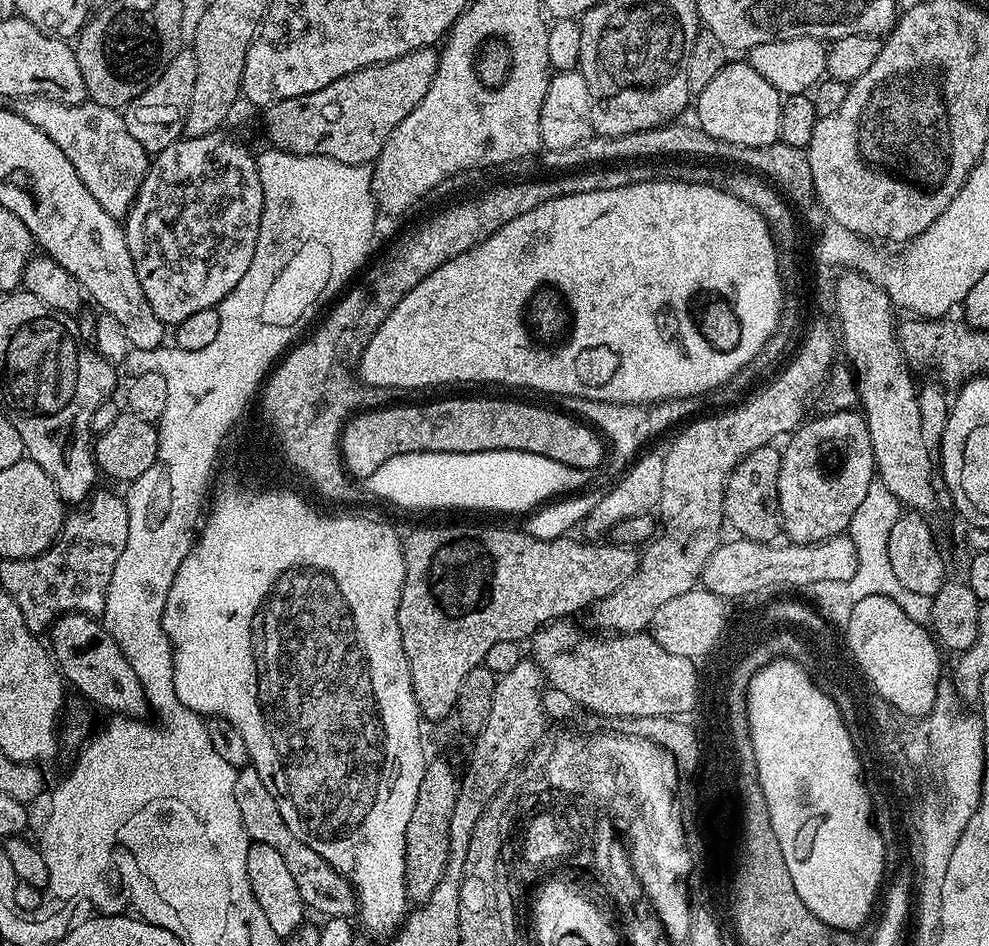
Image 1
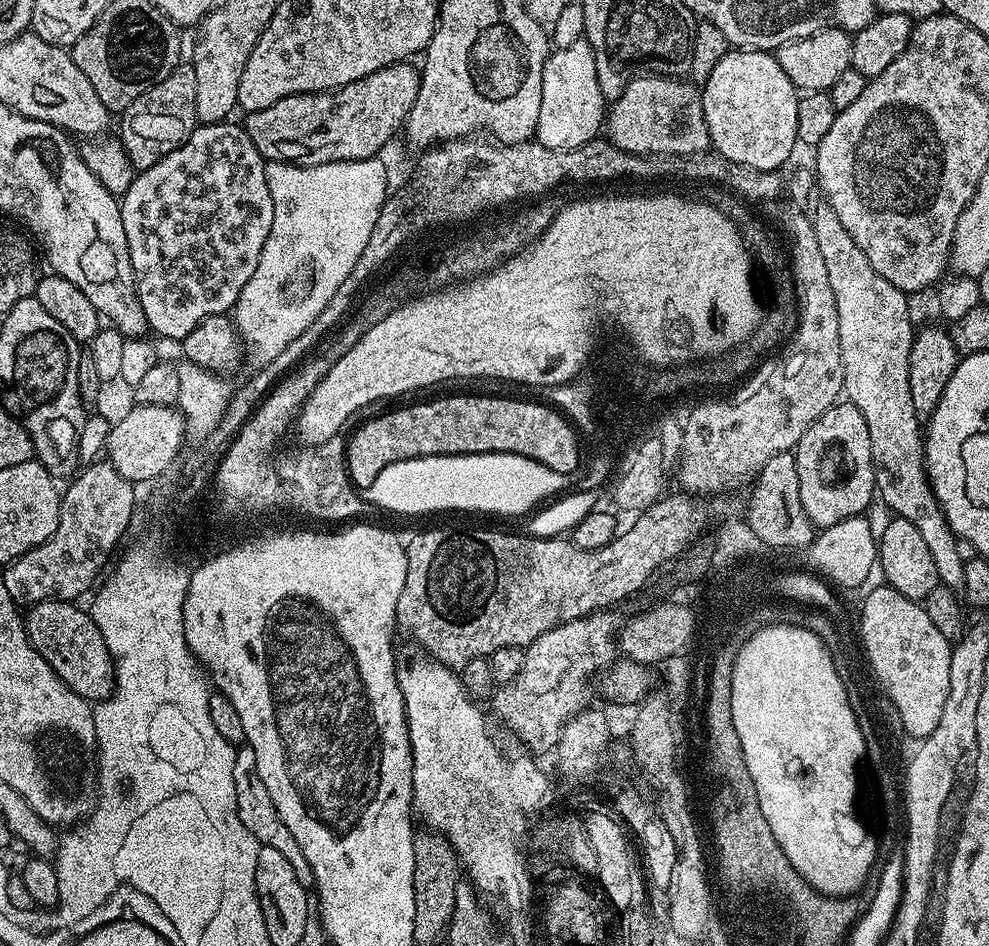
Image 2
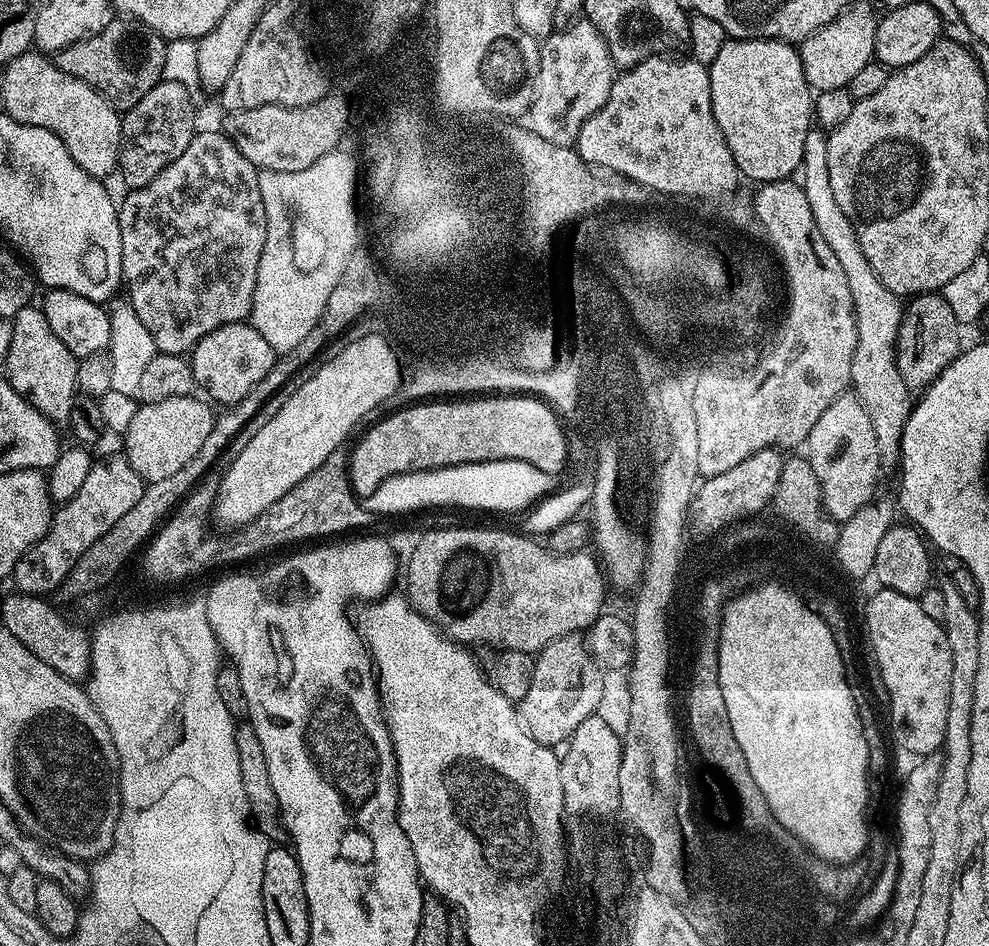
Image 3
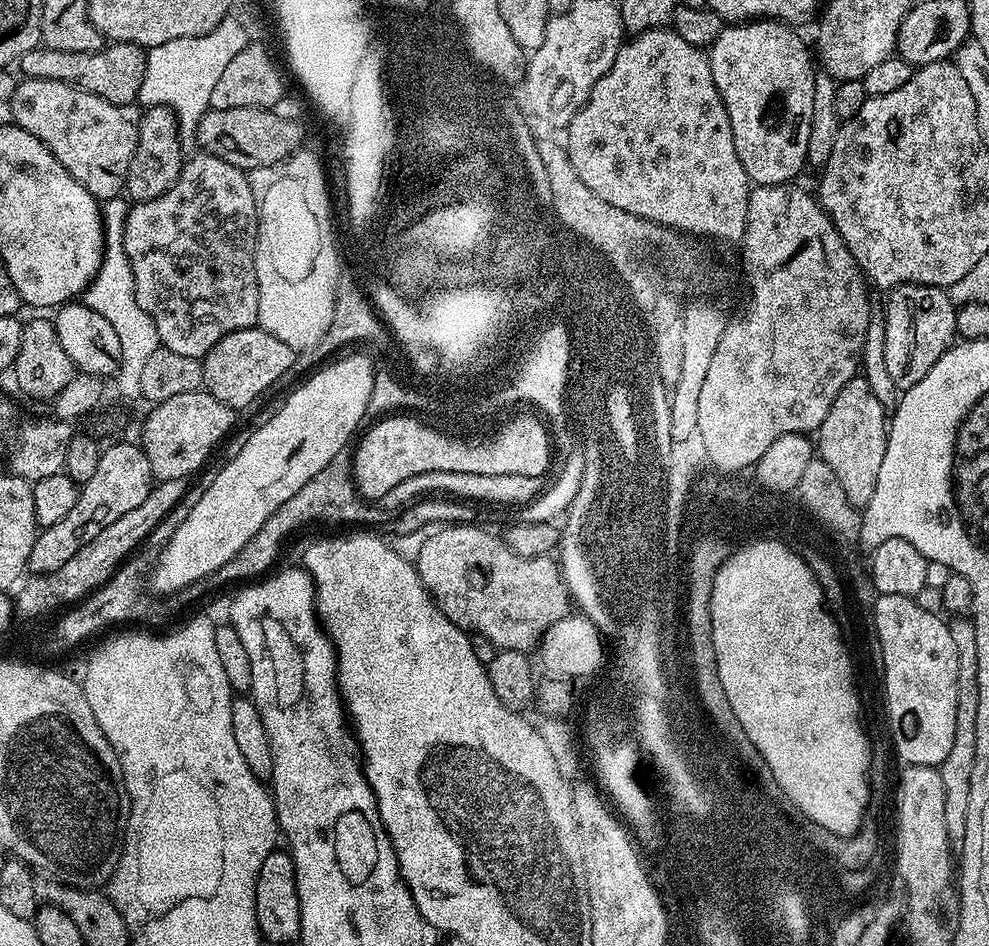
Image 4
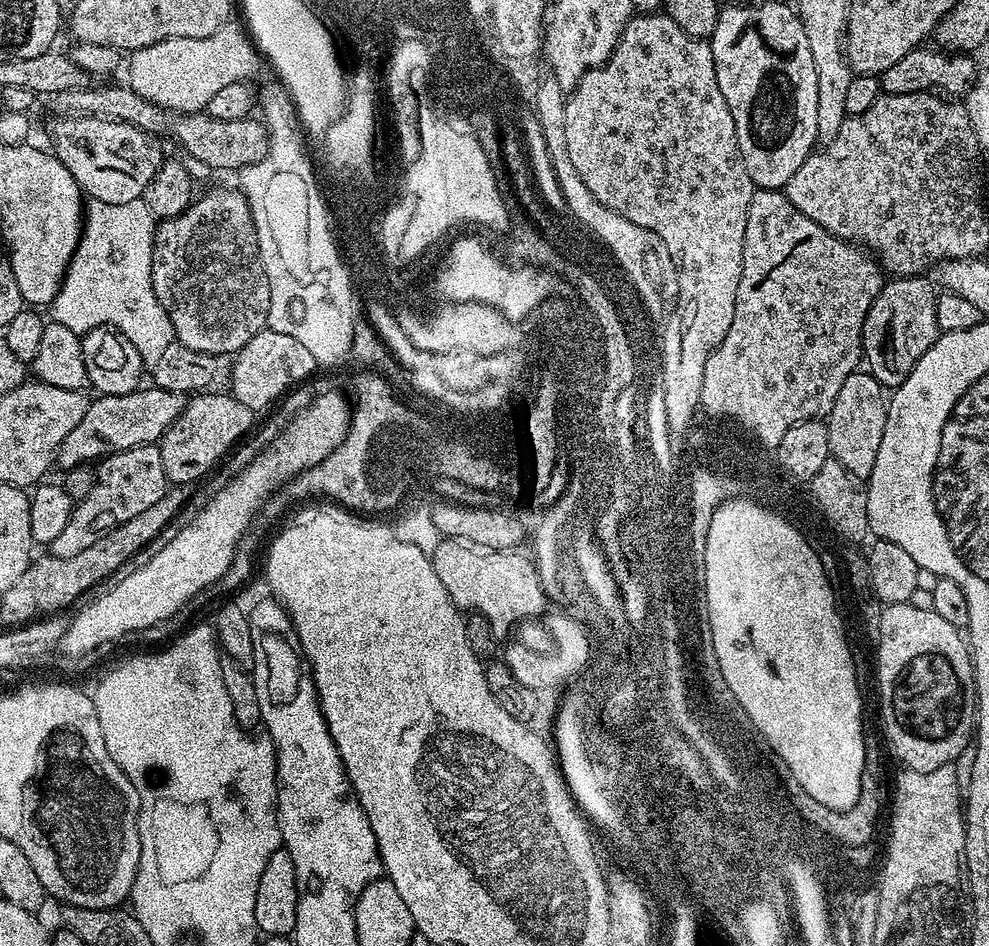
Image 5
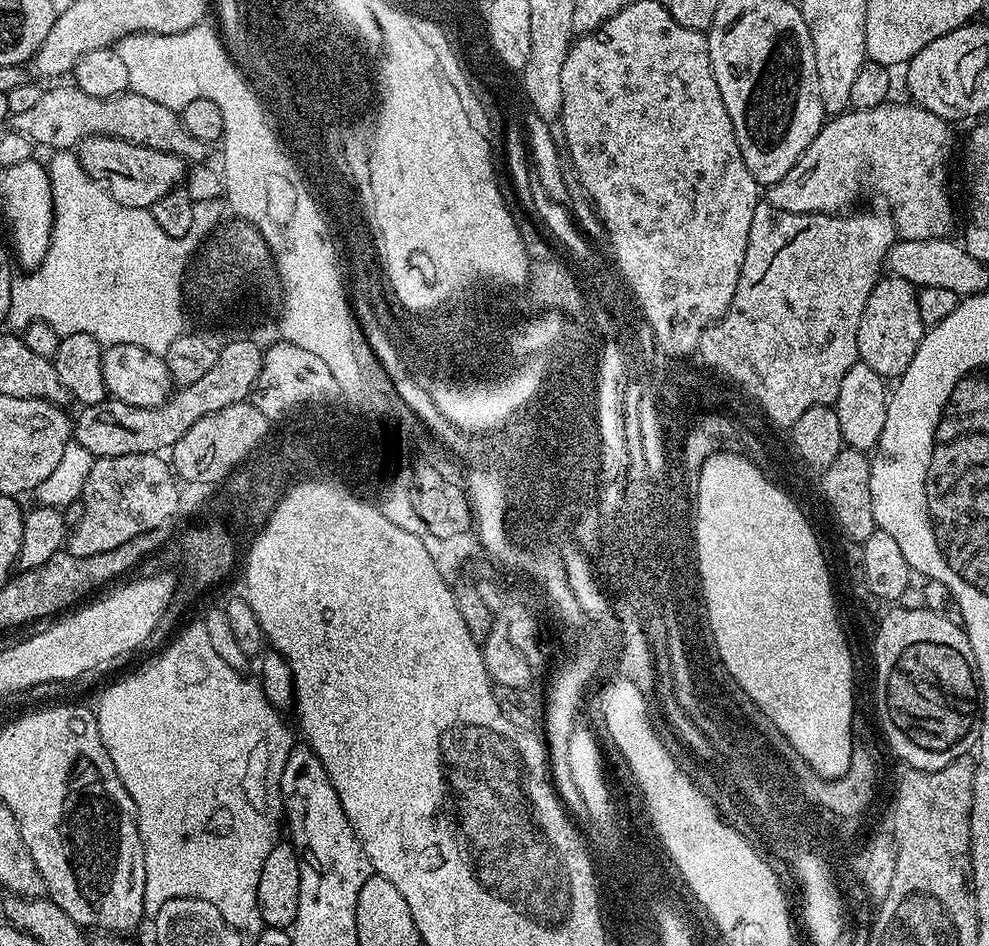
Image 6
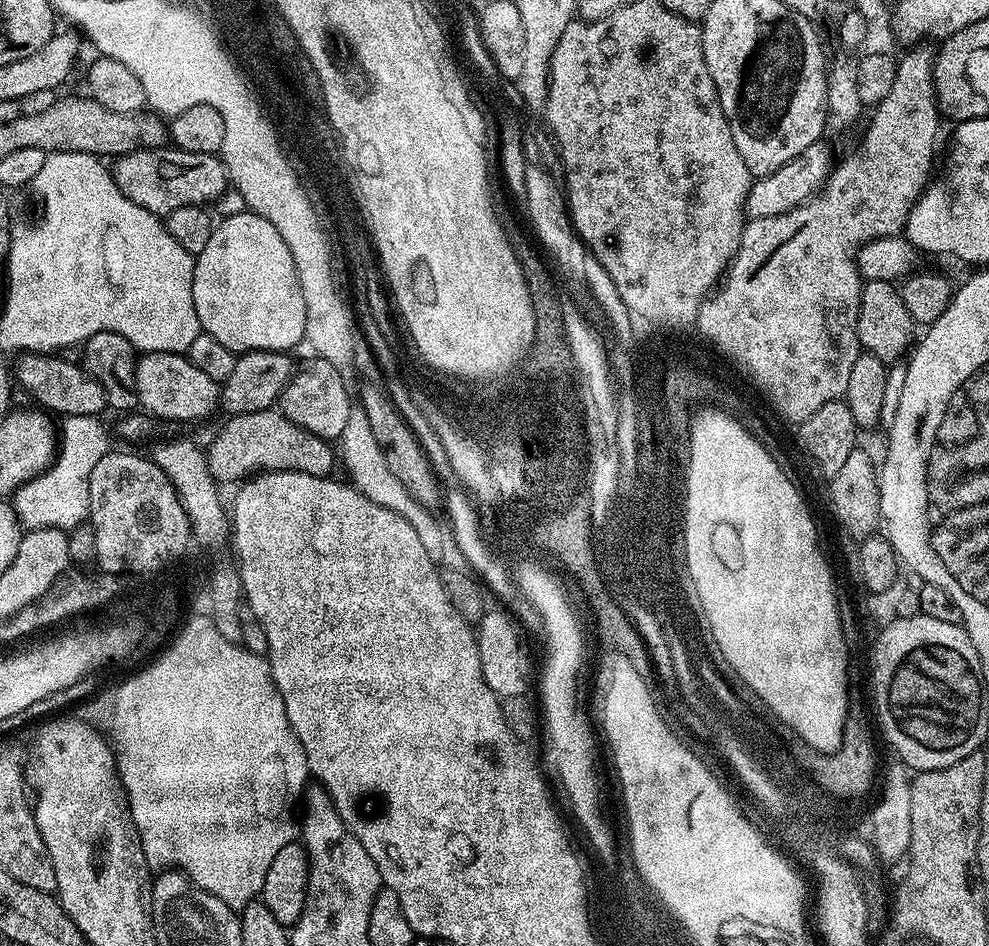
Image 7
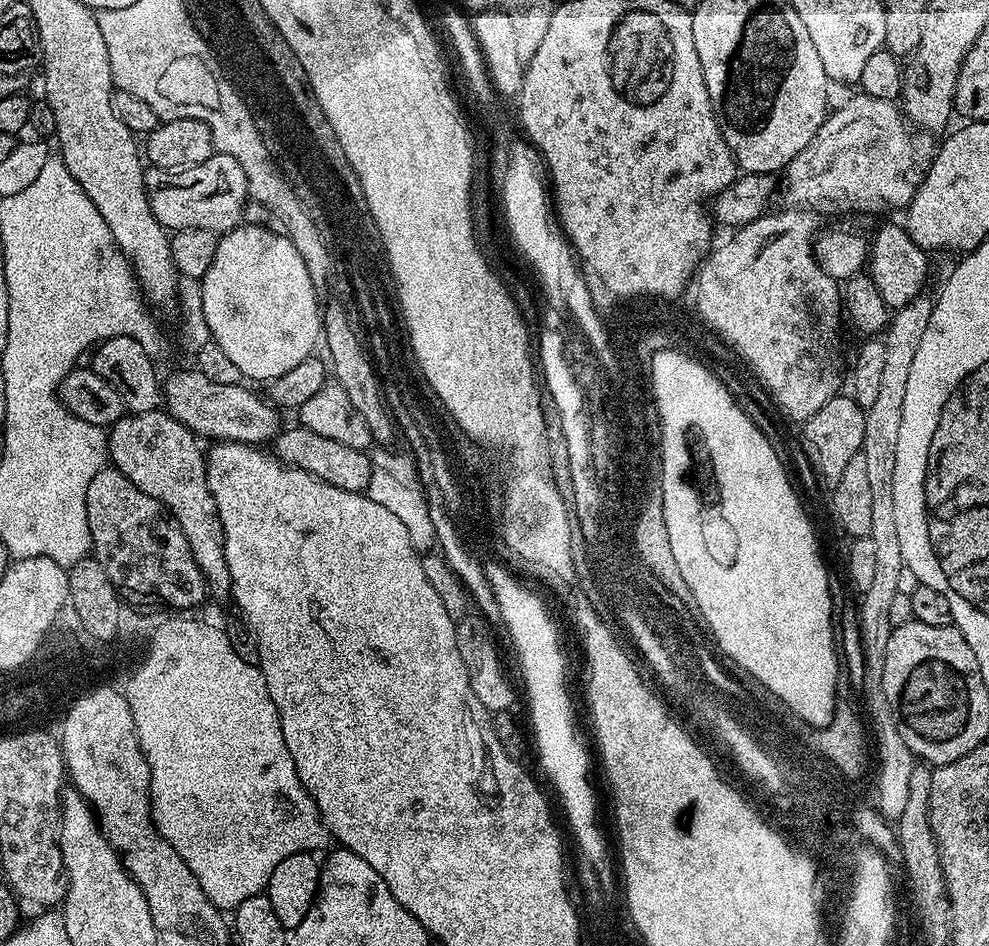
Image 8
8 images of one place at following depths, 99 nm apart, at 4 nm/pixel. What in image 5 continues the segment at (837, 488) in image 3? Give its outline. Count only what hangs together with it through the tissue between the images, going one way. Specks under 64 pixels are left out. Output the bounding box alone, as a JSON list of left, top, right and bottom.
[826,370,887,481]

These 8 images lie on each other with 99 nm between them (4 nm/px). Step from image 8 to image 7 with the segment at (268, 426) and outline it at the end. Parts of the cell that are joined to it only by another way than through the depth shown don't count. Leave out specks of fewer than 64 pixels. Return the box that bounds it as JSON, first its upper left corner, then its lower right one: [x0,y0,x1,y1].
[132,352,218,421]

